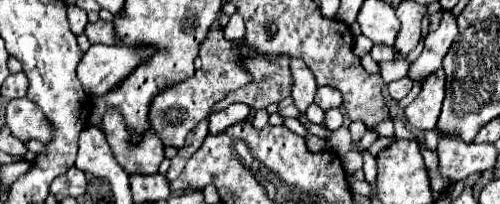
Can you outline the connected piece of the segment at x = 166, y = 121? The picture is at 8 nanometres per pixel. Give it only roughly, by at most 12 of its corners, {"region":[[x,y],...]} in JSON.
{"region":[[221,29],[191,79],[151,101],[151,129],[181,149],[217,101],[251,81]]}

